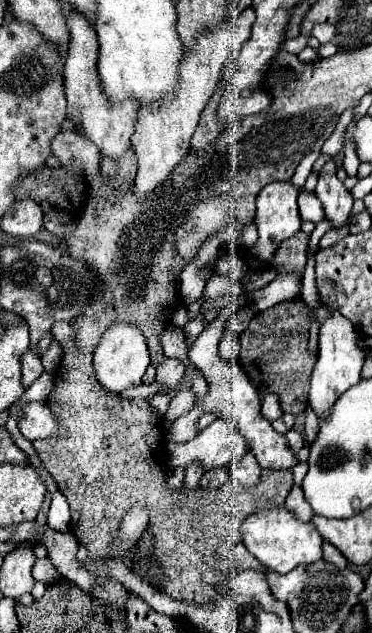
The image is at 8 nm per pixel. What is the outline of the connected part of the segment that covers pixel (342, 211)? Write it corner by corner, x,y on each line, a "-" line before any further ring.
320,175
316,195
326,209
326,219
330,221
332,229
342,229
348,223
352,211
352,193
336,175

